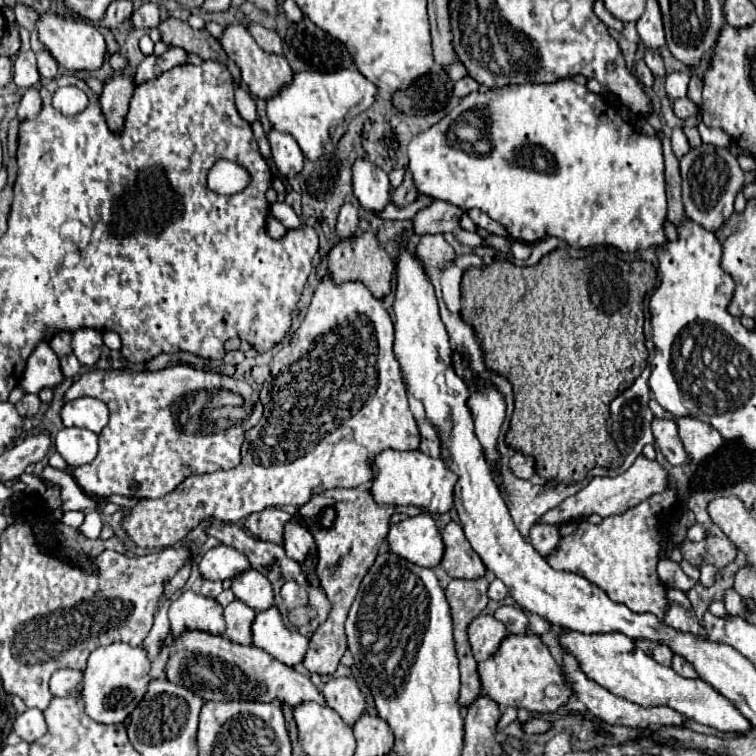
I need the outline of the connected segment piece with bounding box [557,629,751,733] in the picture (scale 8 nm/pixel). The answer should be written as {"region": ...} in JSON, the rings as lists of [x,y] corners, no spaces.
{"region":[[[561,629],[559,631],[559,645],[565,653],[571,653],[571,657],[577,659],[579,669],[601,687],[609,689],[615,695],[625,697],[627,701],[633,701],[643,707],[657,707],[665,705],[687,719],[693,719],[697,723],[715,727],[719,731],[743,731],[749,733],[751,725],[749,721],[711,685],[707,685],[701,679],[685,679],[677,675],[671,667],[659,665],[655,659],[647,657],[641,649],[637,649],[635,641],[629,637],[623,637],[623,633],[575,633],[573,629]]]}

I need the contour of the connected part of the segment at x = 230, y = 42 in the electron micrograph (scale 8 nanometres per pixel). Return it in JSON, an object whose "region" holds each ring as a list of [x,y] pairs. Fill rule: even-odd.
{"region":[[[233,23],[233,25],[227,25],[219,43],[223,45],[225,53],[229,55],[229,59],[233,59],[237,63],[237,67],[241,69],[241,79],[243,83],[249,87],[249,91],[255,95],[255,97],[261,97],[261,99],[271,99],[283,85],[287,85],[293,77],[293,71],[287,63],[287,59],[283,55],[275,55],[275,53],[267,53],[263,51],[255,39],[251,37],[249,29],[241,23]]]}

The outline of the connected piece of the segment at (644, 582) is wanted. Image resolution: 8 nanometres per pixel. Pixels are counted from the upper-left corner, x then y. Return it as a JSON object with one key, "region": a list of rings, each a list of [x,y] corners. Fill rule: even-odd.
{"region":[[[669,483],[665,491],[649,497],[623,515],[605,517],[599,525],[581,521],[571,535],[561,537],[555,551],[545,559],[551,561],[553,569],[563,569],[567,573],[579,573],[581,577],[587,577],[587,581],[599,585],[599,589],[603,589],[611,601],[627,605],[633,613],[655,613],[655,617],[665,623],[667,589],[657,577],[657,563],[661,545],[667,535],[659,525],[659,515],[675,501],[677,489]]]}

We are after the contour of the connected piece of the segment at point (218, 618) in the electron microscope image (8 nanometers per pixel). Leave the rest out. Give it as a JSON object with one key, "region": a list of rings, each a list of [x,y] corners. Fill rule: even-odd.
{"region":[[[185,591],[181,597],[177,597],[171,603],[169,621],[171,621],[173,637],[179,637],[179,633],[191,629],[225,635],[223,607],[215,599],[197,595],[193,591]]]}

